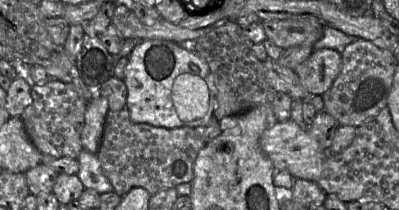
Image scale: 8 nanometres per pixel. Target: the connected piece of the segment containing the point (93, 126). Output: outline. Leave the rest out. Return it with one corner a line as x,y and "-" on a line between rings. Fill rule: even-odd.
95,95
95,97
88,102
84,127
81,132
83,150
92,154
98,153
108,111
108,101
104,97

